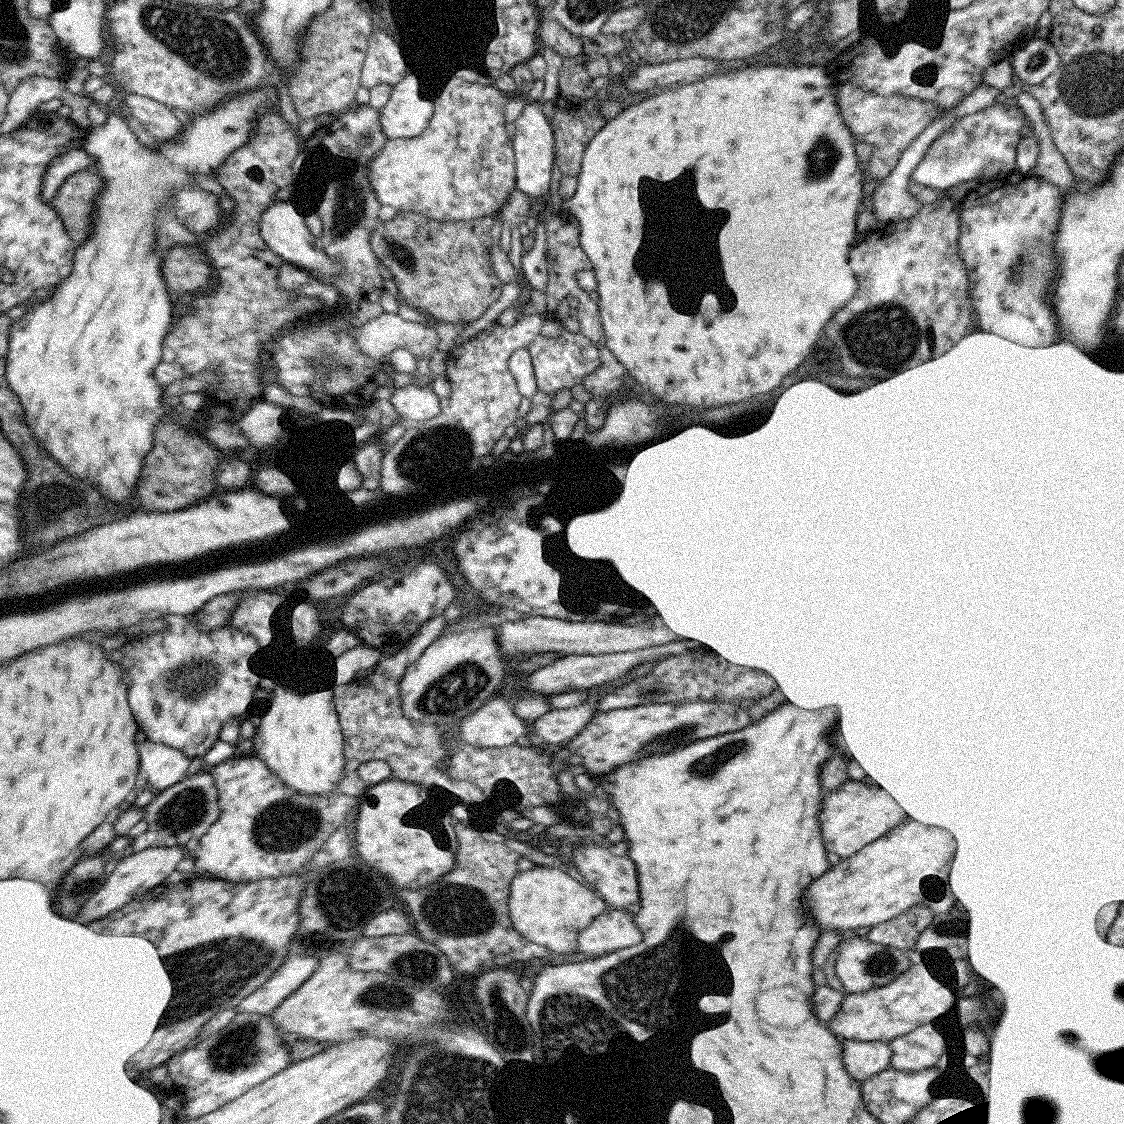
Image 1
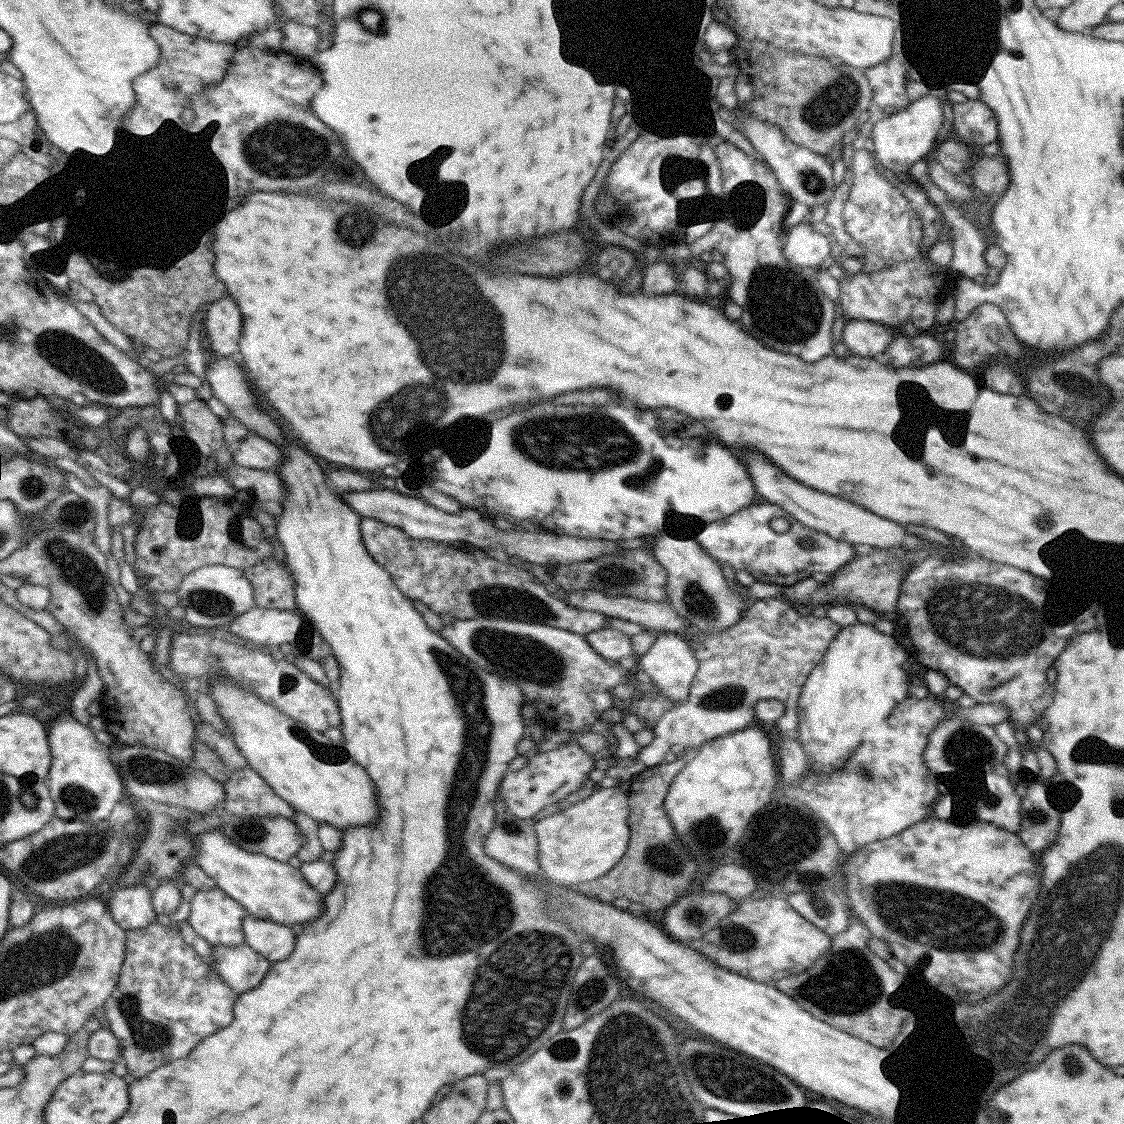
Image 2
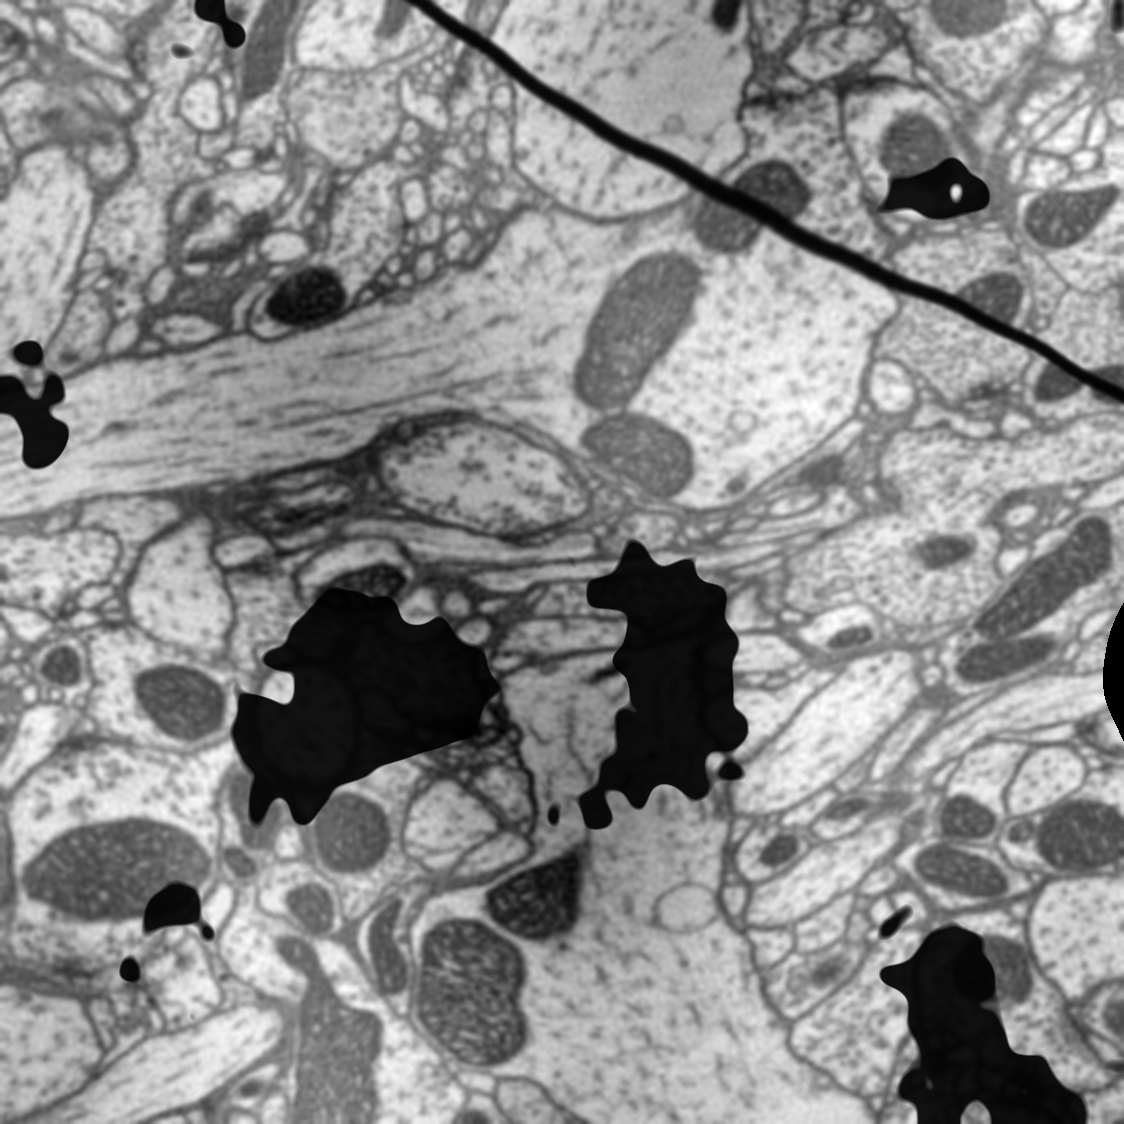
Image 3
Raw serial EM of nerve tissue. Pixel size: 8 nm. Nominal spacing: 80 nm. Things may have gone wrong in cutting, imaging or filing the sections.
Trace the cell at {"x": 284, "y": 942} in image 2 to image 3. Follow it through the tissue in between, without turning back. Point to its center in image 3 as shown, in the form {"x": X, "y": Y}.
{"x": 770, "y": 946}

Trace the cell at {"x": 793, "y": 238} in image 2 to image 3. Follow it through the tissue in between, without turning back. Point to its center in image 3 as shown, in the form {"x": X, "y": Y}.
{"x": 279, "y": 247}

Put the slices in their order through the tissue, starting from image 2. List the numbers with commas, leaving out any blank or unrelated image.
2, 1, 3

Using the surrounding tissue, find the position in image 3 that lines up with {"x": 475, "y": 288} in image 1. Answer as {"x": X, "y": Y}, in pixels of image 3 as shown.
{"x": 373, "y": 126}

